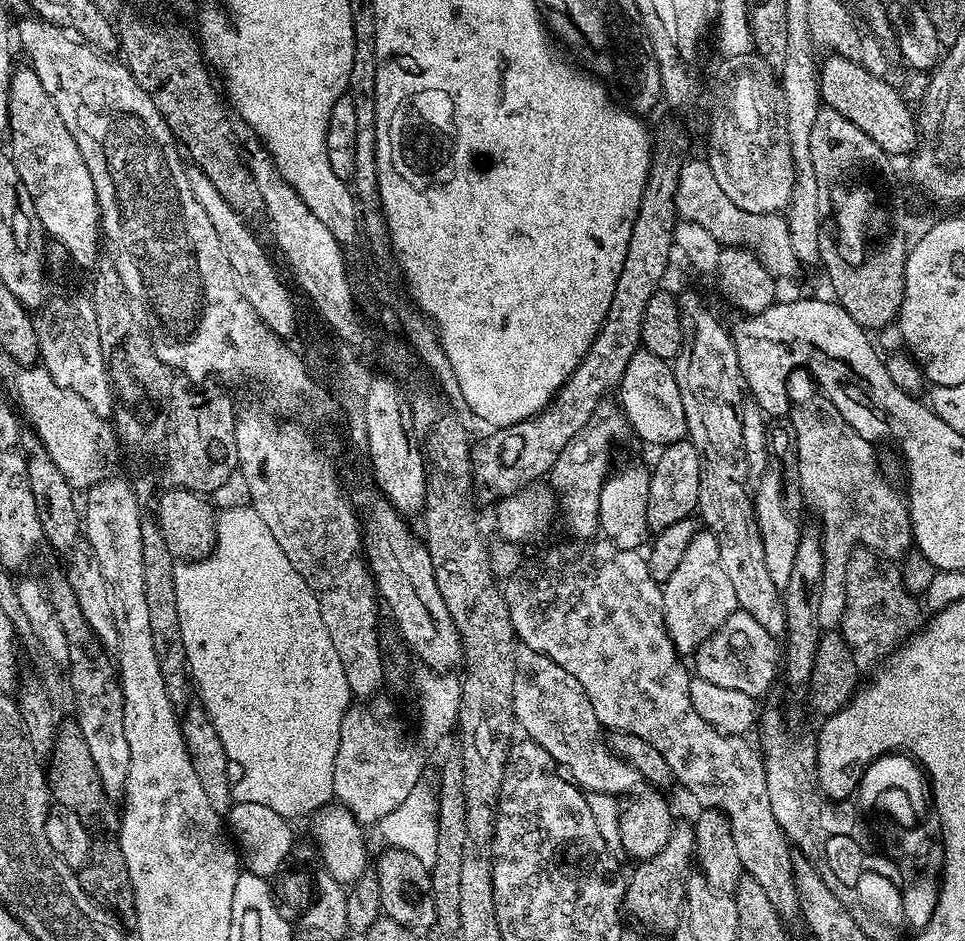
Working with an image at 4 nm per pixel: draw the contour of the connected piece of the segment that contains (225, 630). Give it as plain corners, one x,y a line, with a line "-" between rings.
247,503
236,504
233,508
224,508
215,513
216,546
215,551
209,553
203,560
180,562
176,565
174,586
178,598
178,626
182,626
182,642
186,646
188,670
194,681
194,688
200,691
199,703
209,719
212,720
214,730
226,750
229,761
236,764
244,773
235,777
232,785
233,801
258,802
275,813
287,818
294,816
311,817
317,809
323,808
334,796
334,758
338,754
340,741
340,727
342,718
348,713
354,697
350,686
346,682
346,670
342,666
342,658
338,658
338,650
334,650
334,642
330,642
330,630
326,630
326,622
322,622
322,614
318,606
318,598
310,590
310,586
294,570
290,558
282,546
278,546
274,534
262,522
258,510
254,510

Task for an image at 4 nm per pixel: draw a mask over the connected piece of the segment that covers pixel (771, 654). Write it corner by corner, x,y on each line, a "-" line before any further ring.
739,610
728,613
715,625
711,635
701,639
695,649
695,675
718,686
727,686
730,690
742,690
742,694
750,694
753,698
766,695
768,687
778,680
782,668
782,648
777,637
766,634
756,619

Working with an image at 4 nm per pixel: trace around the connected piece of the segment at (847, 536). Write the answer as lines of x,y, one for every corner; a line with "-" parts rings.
802,389
797,396
795,393
794,404
790,419
796,433
796,457
800,460
800,488
820,519
818,527
824,551
818,625
824,630
836,630
846,606
846,562
850,554
863,546
884,558
903,557
914,544
912,523
905,497
901,493
899,496
880,473
873,441
846,423
819,391

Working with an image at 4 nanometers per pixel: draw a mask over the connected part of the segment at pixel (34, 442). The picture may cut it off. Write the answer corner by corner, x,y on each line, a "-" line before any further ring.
29,428
21,429
19,447
27,462
27,480
30,482
31,494
34,496
36,509
39,512
39,522
43,528
44,540
56,551
69,553
75,547
82,532
80,510
74,500
75,491
50,458
45,444
38,438
36,432

